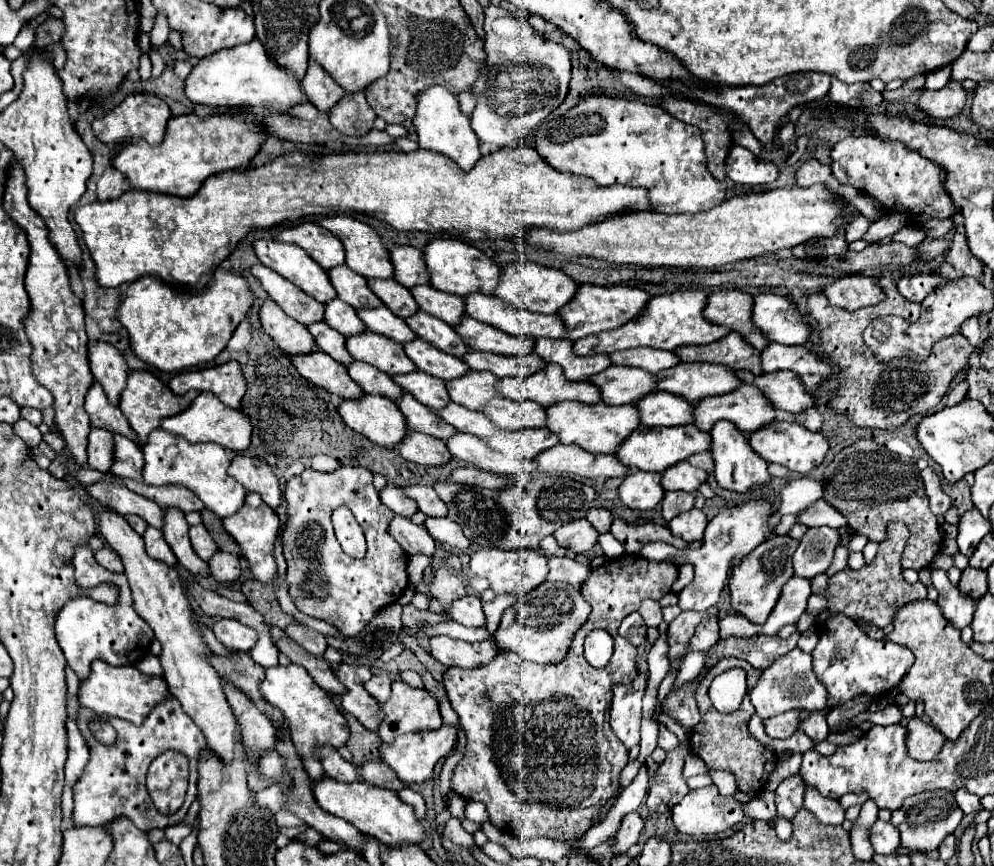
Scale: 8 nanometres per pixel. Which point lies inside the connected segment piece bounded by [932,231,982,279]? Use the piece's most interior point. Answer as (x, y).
(958, 262)

